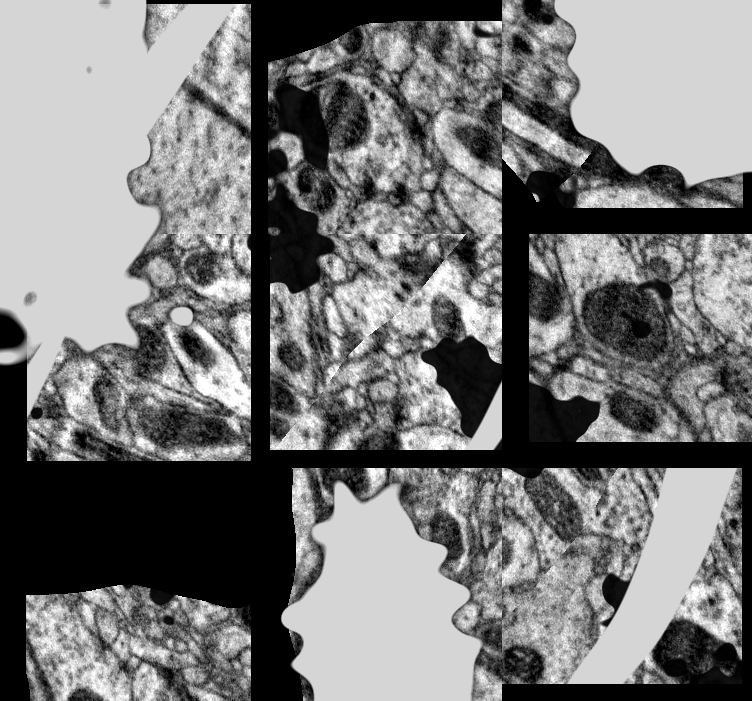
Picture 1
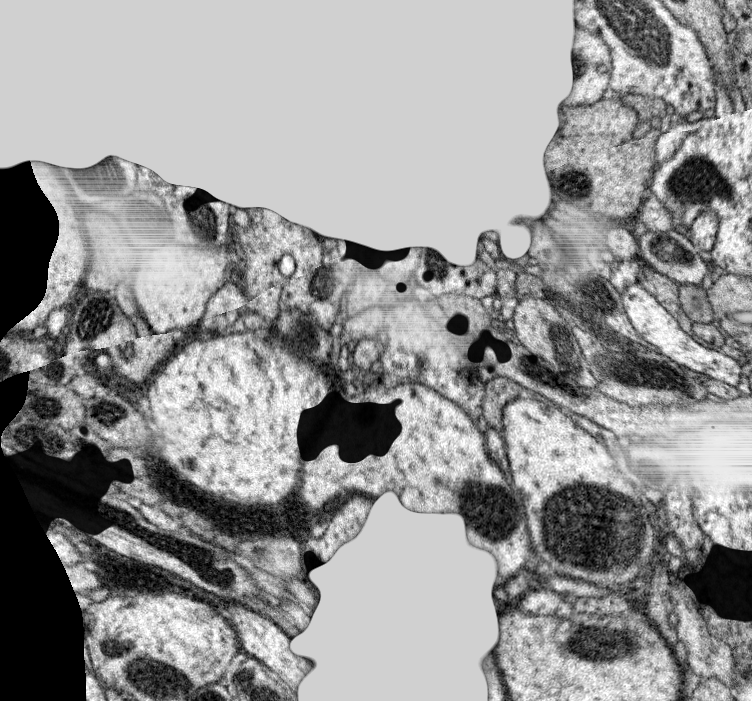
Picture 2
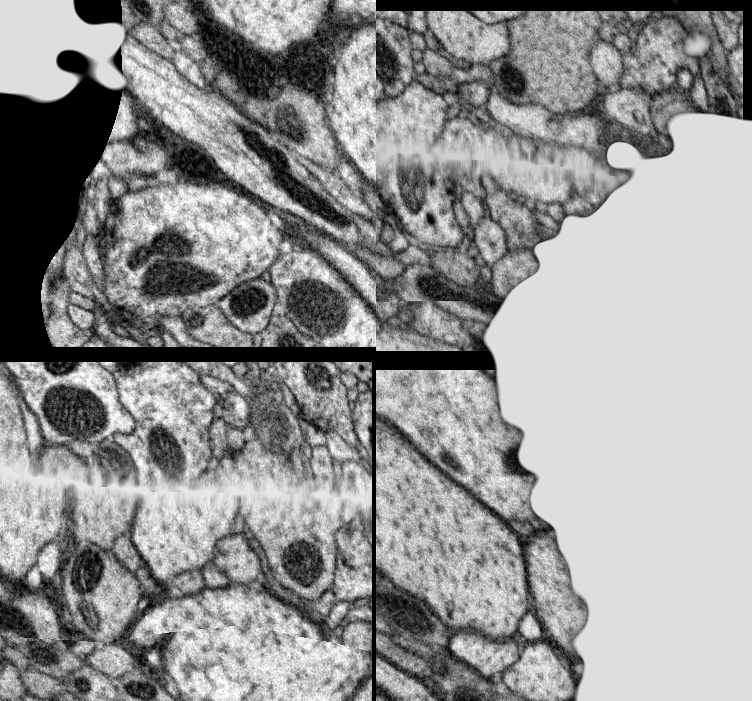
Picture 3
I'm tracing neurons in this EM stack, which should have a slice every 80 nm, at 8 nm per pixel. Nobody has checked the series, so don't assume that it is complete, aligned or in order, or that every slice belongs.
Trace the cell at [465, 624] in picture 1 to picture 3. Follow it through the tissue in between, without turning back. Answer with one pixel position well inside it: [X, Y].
[236, 559]

